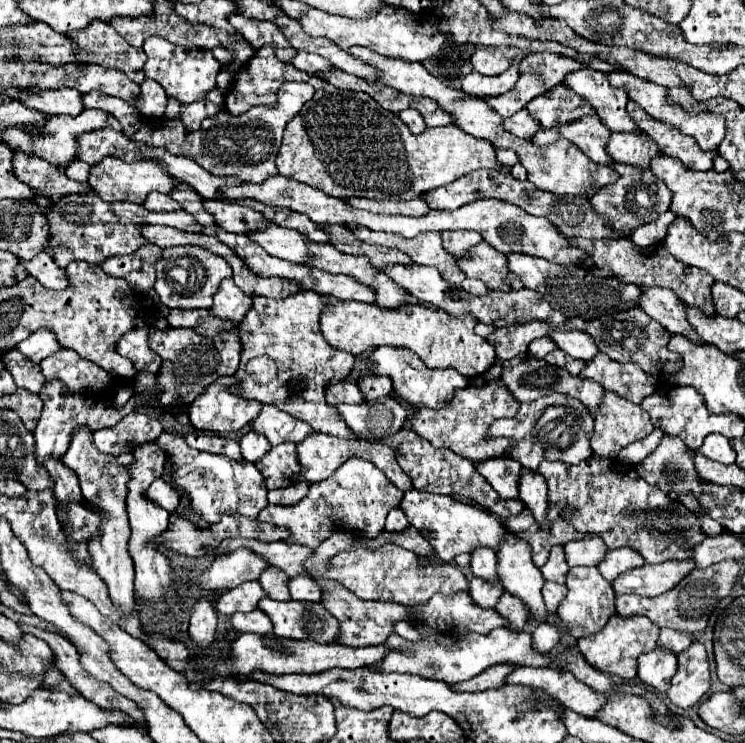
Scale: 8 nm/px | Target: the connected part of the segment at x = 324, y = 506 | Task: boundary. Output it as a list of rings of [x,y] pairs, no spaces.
[[[349,459],[345,461],[331,479],[315,483],[309,493],[295,505],[267,505],[259,513],[259,521],[283,525],[289,529],[289,543],[299,543],[305,547],[319,547],[333,531],[361,531],[375,537],[385,527],[385,517],[393,507],[399,507],[403,491],[395,489],[393,483],[369,461]]]

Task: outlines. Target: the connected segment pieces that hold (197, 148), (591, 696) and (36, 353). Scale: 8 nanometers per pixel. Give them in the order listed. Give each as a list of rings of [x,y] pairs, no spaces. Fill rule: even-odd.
[[[283,83],[281,87],[281,99],[275,107],[251,107],[243,115],[231,115],[229,111],[221,109],[217,115],[203,121],[199,131],[187,131],[187,127],[179,121],[167,121],[157,123],[153,127],[139,127],[139,131],[131,137],[133,141],[147,143],[151,147],[163,147],[175,155],[183,155],[199,163],[205,171],[227,177],[233,175],[245,183],[263,183],[265,179],[277,175],[275,157],[281,147],[281,135],[301,107],[313,97],[315,89],[309,83]],[[177,131],[181,135],[177,137]]]
[[[519,665],[509,677],[507,683],[515,685],[527,685],[527,687],[539,687],[545,693],[557,697],[567,709],[587,717],[595,719],[601,707],[607,703],[605,695],[599,695],[597,691],[591,691],[587,685],[583,685],[575,675],[569,671],[563,671],[559,667],[525,667]]]
[[[39,329],[31,337],[27,337],[23,343],[19,343],[17,349],[23,351],[23,355],[27,359],[31,359],[33,363],[39,363],[45,357],[57,353],[61,349],[61,345],[59,345],[59,341],[55,339],[55,335],[49,329]]]

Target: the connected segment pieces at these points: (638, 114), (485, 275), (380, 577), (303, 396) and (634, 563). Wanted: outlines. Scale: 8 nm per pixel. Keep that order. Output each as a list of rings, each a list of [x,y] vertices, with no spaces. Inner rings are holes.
[[[635,101],[627,103],[627,113],[631,115],[631,119],[637,123],[637,127],[641,131],[645,131],[647,135],[651,135],[657,141],[661,153],[681,159],[687,169],[709,171],[713,167],[713,159],[719,155],[717,149],[703,151],[695,143],[695,139],[683,135],[677,127],[667,125],[667,123],[657,121],[657,119],[651,119],[651,115],[647,115]]]
[[[477,243],[475,247],[471,247],[469,257],[457,259],[457,265],[467,277],[481,279],[489,289],[509,291],[509,289],[523,287],[523,283],[519,283],[519,279],[509,275],[505,255],[495,251],[487,243]]]
[[[355,545],[353,551],[335,555],[329,561],[329,569],[323,579],[331,579],[343,585],[347,591],[355,593],[365,601],[391,601],[401,605],[423,605],[431,595],[453,595],[455,591],[469,591],[469,581],[453,563],[431,563],[425,557],[417,557],[399,545],[383,545],[375,551]]]
[[[301,291],[285,299],[255,297],[251,309],[247,311],[247,317],[239,323],[239,329],[243,331],[243,337],[259,337],[259,339],[243,341],[243,363],[235,373],[239,385],[235,385],[233,389],[239,391],[239,395],[243,395],[245,399],[275,405],[279,411],[285,411],[297,419],[307,421],[317,433],[329,433],[343,439],[361,439],[355,433],[351,433],[351,429],[341,419],[339,411],[331,407],[323,395],[323,389],[327,391],[333,379],[341,381],[351,373],[353,355],[347,355],[345,351],[339,349],[331,349],[331,345],[323,339],[319,331],[321,311],[323,297],[315,291]],[[259,355],[271,357],[277,365],[277,377],[267,385],[259,385],[245,371],[249,359]]]
[[[629,547],[625,549],[613,549],[607,553],[607,559],[597,567],[601,571],[601,575],[613,583],[621,573],[625,571],[631,571],[635,567],[641,567],[645,565],[643,557],[637,553],[637,551],[631,551]]]

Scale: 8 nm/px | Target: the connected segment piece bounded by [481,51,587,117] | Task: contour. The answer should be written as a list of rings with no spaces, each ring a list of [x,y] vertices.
[[[535,51],[535,53],[529,53],[529,55],[525,55],[521,59],[521,77],[519,77],[517,85],[509,93],[495,95],[495,97],[481,97],[481,99],[487,101],[487,105],[491,109],[495,109],[495,113],[499,113],[501,117],[511,117],[517,111],[521,111],[533,97],[543,95],[543,91],[549,91],[551,87],[559,85],[569,71],[573,71],[573,69],[585,69],[585,67],[587,67],[585,63],[579,63],[573,57],[565,57],[565,55],[549,53],[549,51]]]

